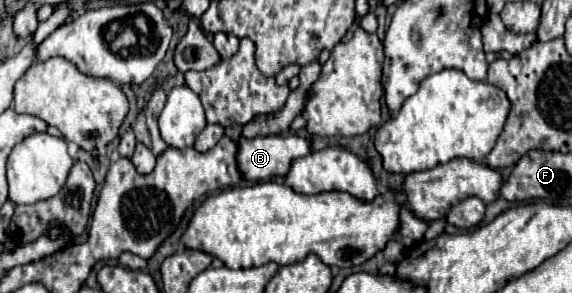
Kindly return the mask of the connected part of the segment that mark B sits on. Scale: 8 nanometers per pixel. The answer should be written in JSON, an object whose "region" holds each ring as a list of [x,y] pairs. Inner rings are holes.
{"region":[[[271,134],[241,138],[237,164],[241,174],[251,182],[285,176],[295,158],[311,152],[311,142],[297,134]]]}

